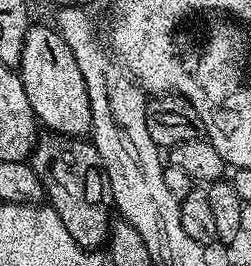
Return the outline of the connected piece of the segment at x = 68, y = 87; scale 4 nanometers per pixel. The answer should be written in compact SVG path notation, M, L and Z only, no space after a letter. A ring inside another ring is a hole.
M29 25L22 44L18 73L22 88L26 88L26 100L30 100L30 108L45 131L68 134L72 138L91 135L92 112L90 96L86 94L86 80L82 80L70 44L66 44L55 25Z

